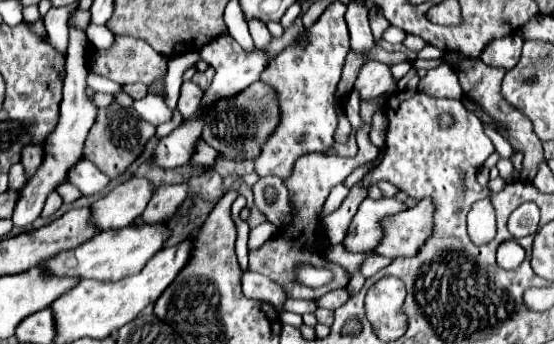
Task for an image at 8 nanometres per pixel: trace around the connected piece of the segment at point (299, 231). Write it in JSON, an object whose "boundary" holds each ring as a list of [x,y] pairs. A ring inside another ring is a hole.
{"boundary":[[[383,97],[375,99],[375,101],[361,101],[361,117],[365,119],[365,125],[357,131],[357,145],[359,145],[359,153],[355,157],[342,158],[336,154],[326,153],[309,153],[309,155],[303,155],[297,159],[291,175],[283,181],[287,191],[289,191],[289,203],[291,203],[291,223],[283,229],[279,229],[267,243],[263,243],[261,249],[257,251],[251,251],[249,253],[249,269],[255,271],[255,273],[261,273],[261,275],[267,275],[269,279],[273,279],[275,283],[287,287],[289,295],[291,297],[297,297],[297,299],[311,299],[311,301],[317,301],[319,297],[323,297],[325,293],[333,291],[333,289],[341,289],[341,287],[347,287],[349,283],[349,275],[347,271],[329,261],[323,251],[317,253],[317,247],[315,251],[311,251],[313,243],[317,243],[317,239],[325,239],[325,229],[321,225],[321,211],[323,211],[323,203],[329,195],[329,191],[343,183],[353,169],[357,169],[359,165],[371,161],[377,157],[379,149],[375,145],[369,143],[369,129],[371,129],[371,117],[377,109],[383,107]],[[297,263],[311,263],[311,265],[321,265],[321,267],[329,267],[333,271],[333,281],[325,287],[319,287],[319,289],[309,289],[309,287],[299,287],[293,283],[293,269]]]}

